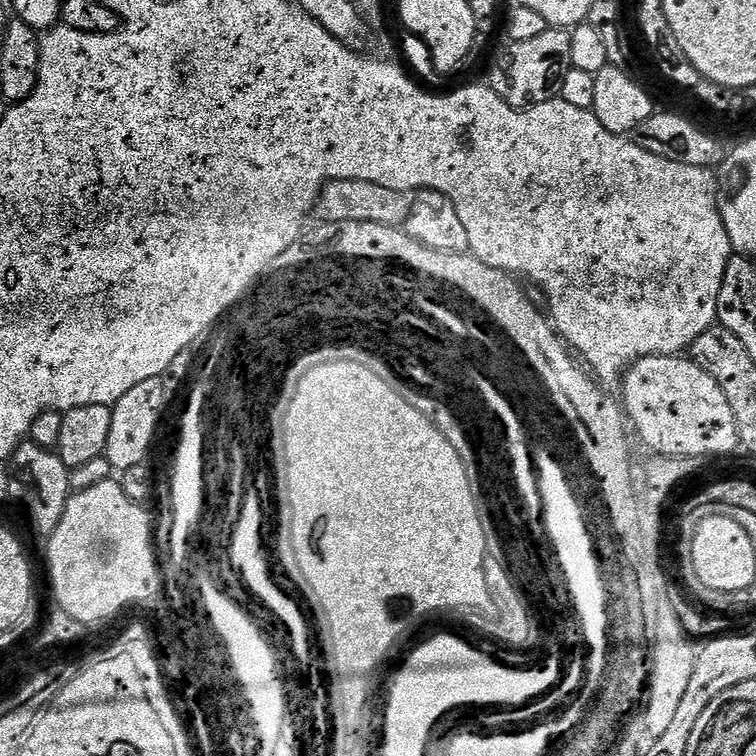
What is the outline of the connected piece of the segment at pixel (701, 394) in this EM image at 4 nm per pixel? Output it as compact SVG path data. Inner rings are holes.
M683 355L678 356L647 356L646 359L640 360L637 364L632 365L628 369L623 381L624 396L622 395L622 404L626 409L627 419L630 421L631 427L640 435L640 440L651 451L658 456L699 456L707 458L707 456L728 456L740 444L740 435L738 434L738 426L734 422L734 410L730 410L730 402L726 402L726 394L722 394L722 386L718 386L718 382L714 382L714 378L710 378L710 374L702 366L698 366L691 358L685 358Z

